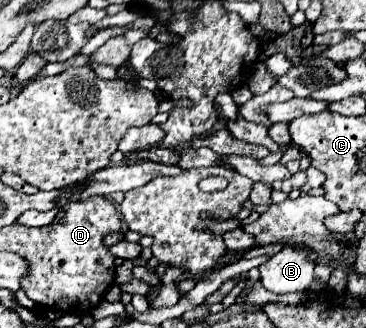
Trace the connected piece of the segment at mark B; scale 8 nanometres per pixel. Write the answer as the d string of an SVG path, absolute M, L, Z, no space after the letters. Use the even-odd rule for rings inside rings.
M284 246L278 254L258 266L260 282L274 294L300 294L314 280L314 260L296 246Z

